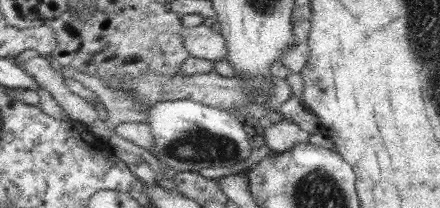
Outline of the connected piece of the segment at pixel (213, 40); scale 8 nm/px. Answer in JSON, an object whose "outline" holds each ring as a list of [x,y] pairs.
{"outline":[[[197,25],[182,27],[182,38],[190,57],[216,62],[225,60],[225,40],[211,27]]]}

